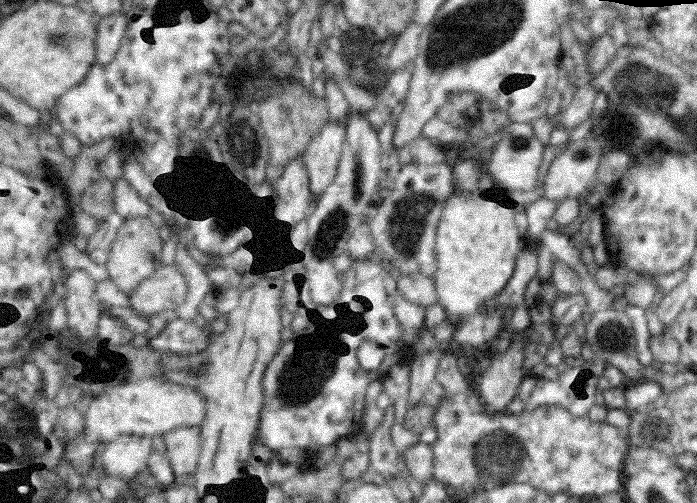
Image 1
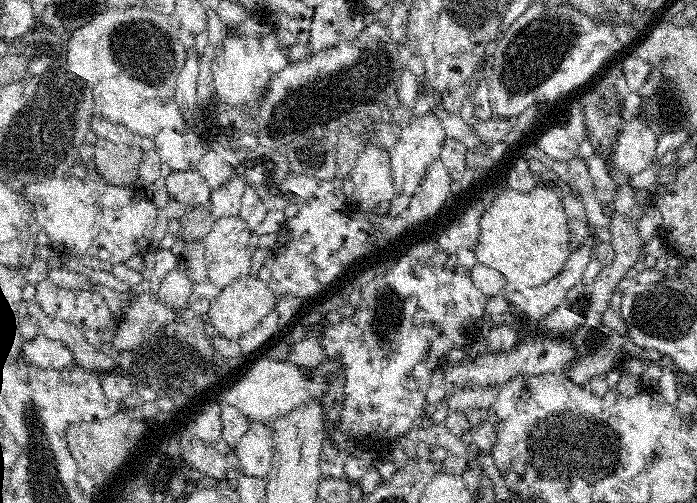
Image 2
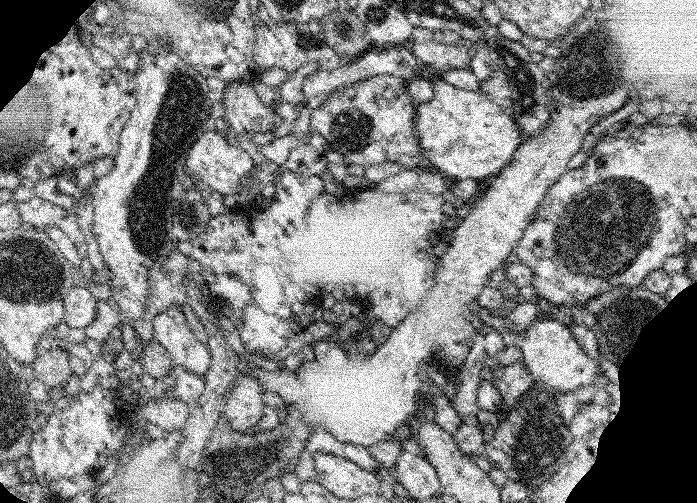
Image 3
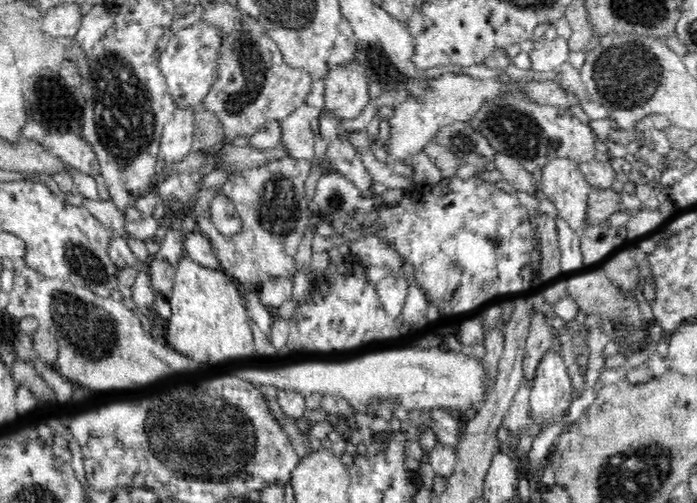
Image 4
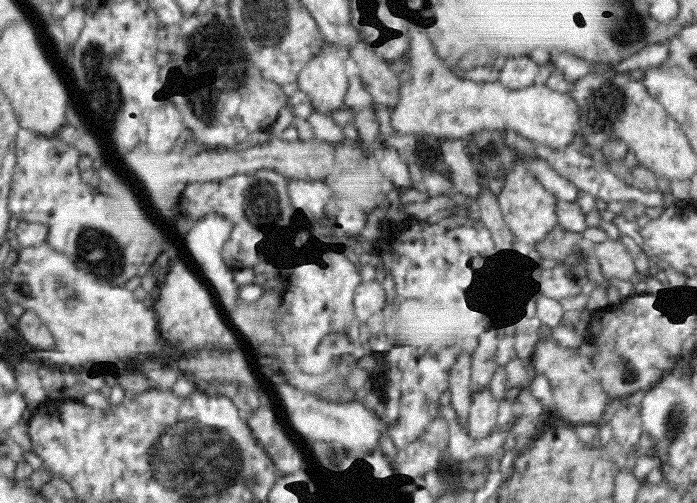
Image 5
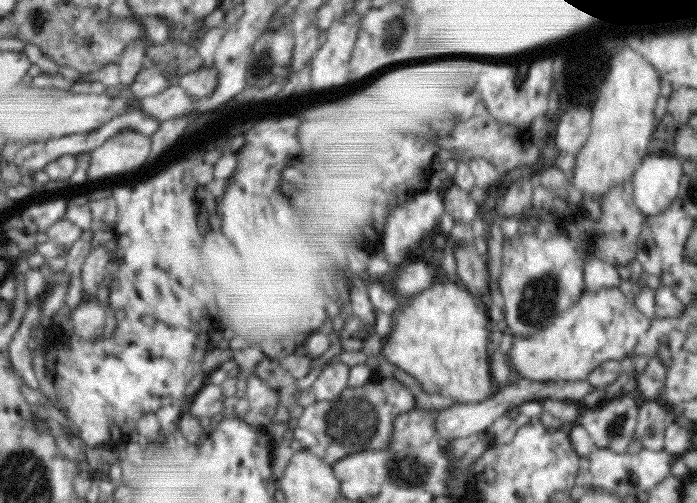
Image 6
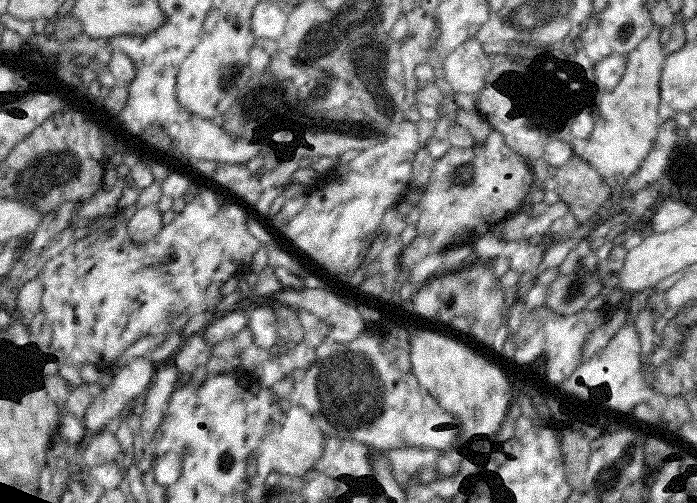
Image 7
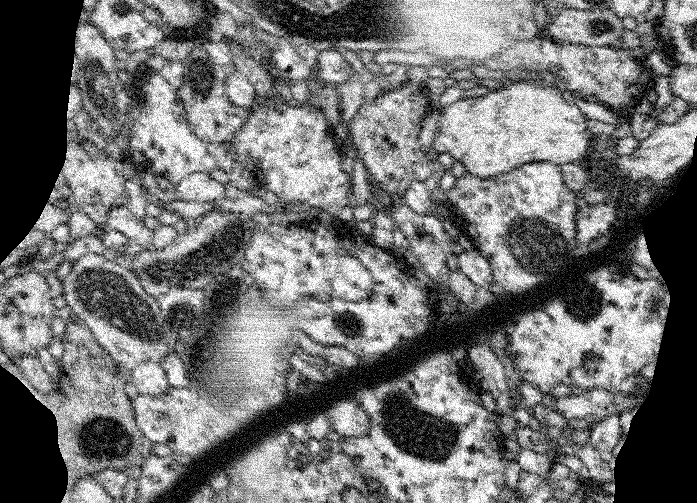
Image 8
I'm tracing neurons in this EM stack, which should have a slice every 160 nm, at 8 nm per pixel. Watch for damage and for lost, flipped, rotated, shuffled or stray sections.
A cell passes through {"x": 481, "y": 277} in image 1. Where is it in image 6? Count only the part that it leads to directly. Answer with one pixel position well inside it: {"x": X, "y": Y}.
{"x": 442, "y": 341}

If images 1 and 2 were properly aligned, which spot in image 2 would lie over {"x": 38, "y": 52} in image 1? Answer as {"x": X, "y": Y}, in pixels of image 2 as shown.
{"x": 119, "y": 55}

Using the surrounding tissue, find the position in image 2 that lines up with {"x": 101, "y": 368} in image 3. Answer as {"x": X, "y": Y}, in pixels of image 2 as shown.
{"x": 153, "y": 196}

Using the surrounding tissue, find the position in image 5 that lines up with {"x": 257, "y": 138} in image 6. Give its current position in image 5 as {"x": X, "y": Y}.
{"x": 341, "y": 203}

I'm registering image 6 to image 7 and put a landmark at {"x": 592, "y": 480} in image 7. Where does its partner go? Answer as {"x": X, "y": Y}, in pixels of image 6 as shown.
{"x": 596, "y": 447}

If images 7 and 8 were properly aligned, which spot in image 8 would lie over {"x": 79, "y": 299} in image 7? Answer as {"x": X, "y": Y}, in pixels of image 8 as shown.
{"x": 444, "y": 472}

